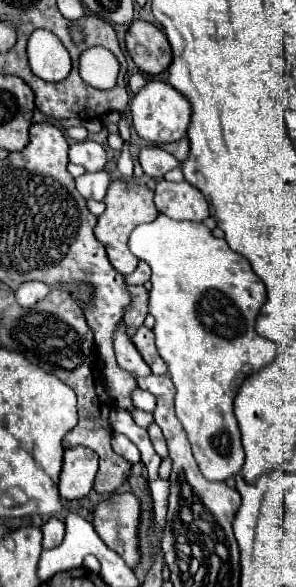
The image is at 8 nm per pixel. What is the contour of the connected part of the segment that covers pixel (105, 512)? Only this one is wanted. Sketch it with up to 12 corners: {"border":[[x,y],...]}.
{"border":[[112,493],[94,531],[130,569],[140,563],[140,499]]}

